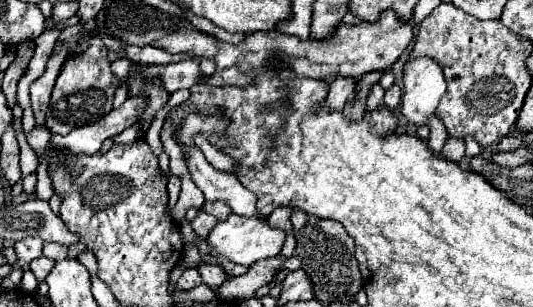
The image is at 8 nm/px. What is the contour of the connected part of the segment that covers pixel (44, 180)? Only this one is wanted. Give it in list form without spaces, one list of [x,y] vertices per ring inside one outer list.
[[[46,155],[42,157],[42,163],[37,167],[36,172],[36,193],[38,195],[38,199],[49,201],[54,194],[54,191],[52,190],[52,181],[48,174],[48,157],[46,157]]]

